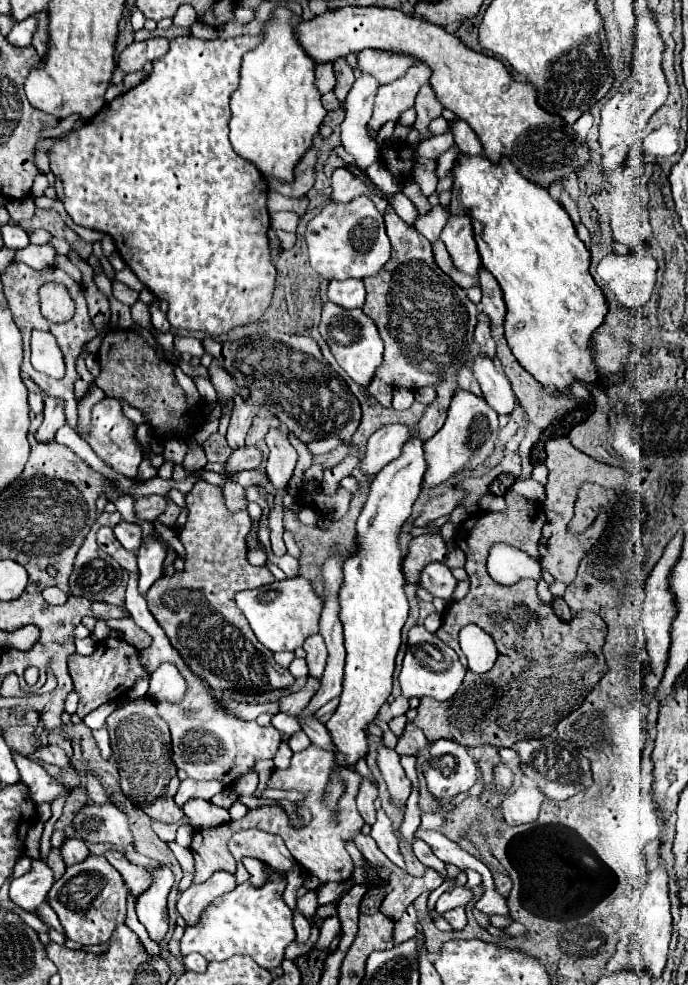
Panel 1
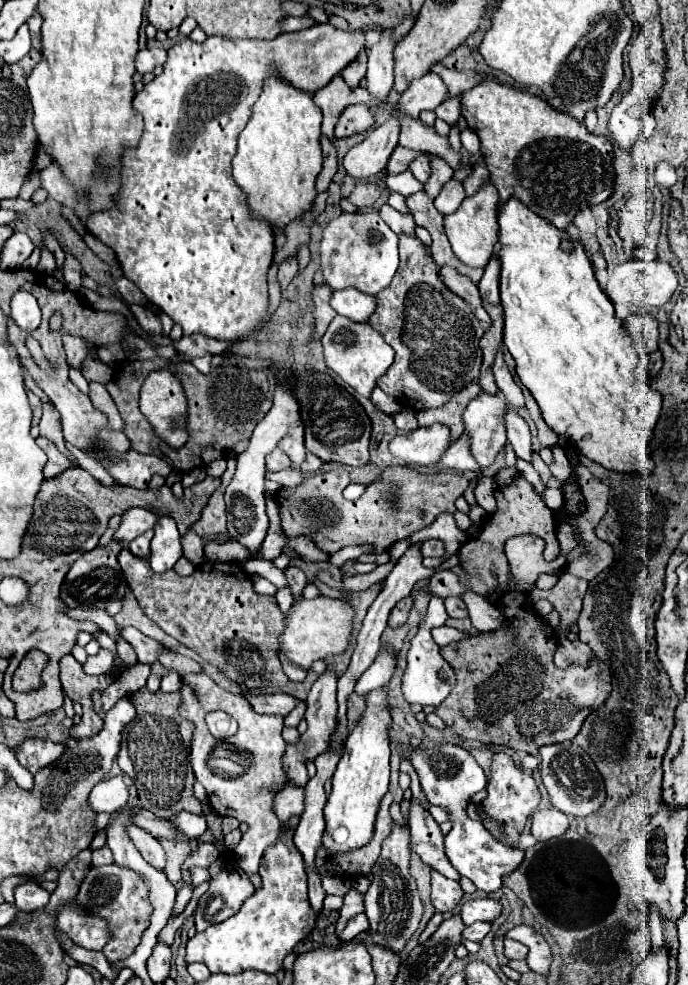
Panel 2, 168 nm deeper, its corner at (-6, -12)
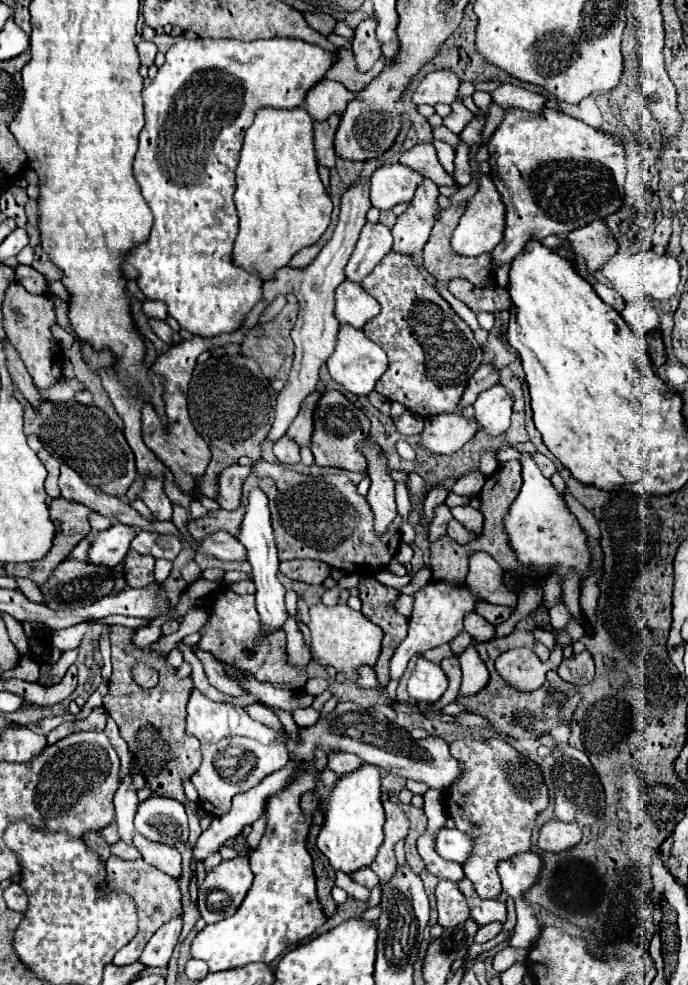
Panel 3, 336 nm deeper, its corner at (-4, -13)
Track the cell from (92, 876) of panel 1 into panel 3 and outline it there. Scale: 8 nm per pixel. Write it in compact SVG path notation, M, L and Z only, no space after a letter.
M110 856L106 860L106 872L108 872L108 888L112 890L120 890L120 892L128 892L136 904L138 904L138 916L140 916L140 930L136 934L136 938L122 948L120 952L116 952L114 956L114 964L118 966L126 966L132 964L140 958L140 952L144 950L144 946L148 944L148 940L154 936L154 932L166 924L166 920L172 918L182 918L182 892L178 886L178 880L170 878L168 874L152 868L146 862L128 862L128 860L120 860L118 856Z

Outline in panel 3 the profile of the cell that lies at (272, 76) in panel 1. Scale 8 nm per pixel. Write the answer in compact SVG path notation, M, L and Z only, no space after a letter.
M264 108L258 110L254 124L246 130L244 146L240 154L240 164L236 170L236 194L234 202L240 216L240 232L234 244L234 262L256 274L260 280L276 280L276 270L288 266L292 256L318 242L318 238L326 232L332 214L332 200L318 178L318 162L312 142L312 118L304 108L296 110L274 110Z

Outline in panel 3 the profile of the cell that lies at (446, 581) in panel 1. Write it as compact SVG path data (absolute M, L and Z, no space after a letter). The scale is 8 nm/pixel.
M468 614L464 618L464 628L476 642L490 642L496 636L496 628L480 614Z

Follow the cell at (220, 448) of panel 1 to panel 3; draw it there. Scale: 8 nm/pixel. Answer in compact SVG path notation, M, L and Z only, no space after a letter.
M230 466L226 468L220 478L218 478L218 504L226 510L236 510L240 506L240 500L242 500L242 484L244 484L244 478L250 474L250 468L248 466Z

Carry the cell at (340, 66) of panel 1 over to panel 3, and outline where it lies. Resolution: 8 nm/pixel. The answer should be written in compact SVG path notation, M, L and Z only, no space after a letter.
M370 16L360 22L356 28L356 36L352 40L354 58L358 62L358 70L366 72L380 58L380 42L376 40L376 16Z

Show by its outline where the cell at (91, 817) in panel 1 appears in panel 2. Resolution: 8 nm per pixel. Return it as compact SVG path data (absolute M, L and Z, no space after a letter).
M136 825L126 827L126 831L128 831L132 843L138 847L140 855L142 855L152 867L156 867L156 869L164 869L166 859L164 859L164 849L160 847L158 839L152 837L150 833L146 833L144 829L136 827Z

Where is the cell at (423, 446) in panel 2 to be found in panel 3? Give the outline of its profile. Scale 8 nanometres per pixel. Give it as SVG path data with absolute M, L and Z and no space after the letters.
M458 412L436 414L426 420L422 444L436 454L452 454L460 450L478 432L476 418L464 418Z

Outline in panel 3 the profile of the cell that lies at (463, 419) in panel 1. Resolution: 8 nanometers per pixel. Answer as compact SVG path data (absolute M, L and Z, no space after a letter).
M498 382L496 386L484 390L478 400L474 402L476 418L480 426L492 434L504 434L510 426L510 414L512 414L512 396L506 392L506 388Z

